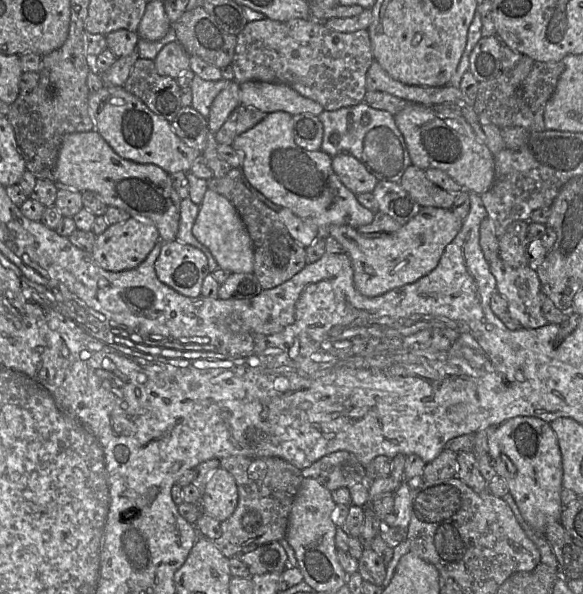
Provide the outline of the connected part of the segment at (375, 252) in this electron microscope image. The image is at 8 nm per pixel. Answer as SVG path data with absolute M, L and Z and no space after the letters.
M422 207L418 214L401 228L384 237L365 238L348 225L331 225L322 232L336 239L350 257L353 267L353 281L359 293L366 297L376 297L392 289L411 284L429 274L439 263L446 246L456 237L462 225L462 220L450 209L438 207Z

